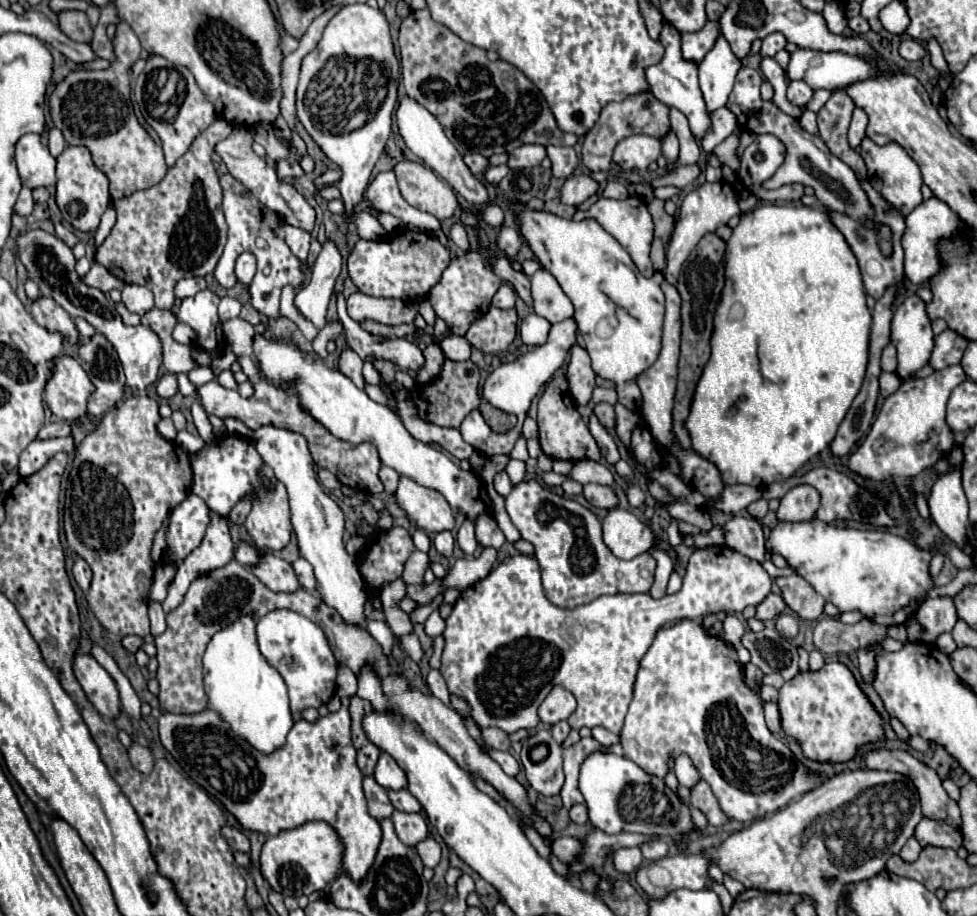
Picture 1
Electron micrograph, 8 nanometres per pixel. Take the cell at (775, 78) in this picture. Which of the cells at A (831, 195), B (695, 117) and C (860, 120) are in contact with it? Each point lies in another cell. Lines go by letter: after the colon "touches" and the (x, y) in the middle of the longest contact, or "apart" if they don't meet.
A: touches (783, 111)
B: apart
C: apart

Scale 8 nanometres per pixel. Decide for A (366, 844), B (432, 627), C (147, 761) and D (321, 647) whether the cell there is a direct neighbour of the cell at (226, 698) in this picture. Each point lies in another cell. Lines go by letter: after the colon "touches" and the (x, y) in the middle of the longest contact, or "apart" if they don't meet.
A: touches (276, 748)
B: apart
C: apart
D: touches (276, 670)

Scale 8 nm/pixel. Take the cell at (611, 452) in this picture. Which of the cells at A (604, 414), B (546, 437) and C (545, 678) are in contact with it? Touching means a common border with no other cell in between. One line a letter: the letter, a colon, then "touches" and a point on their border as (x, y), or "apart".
A: touches (599, 421)
B: touches (595, 440)
C: apart

